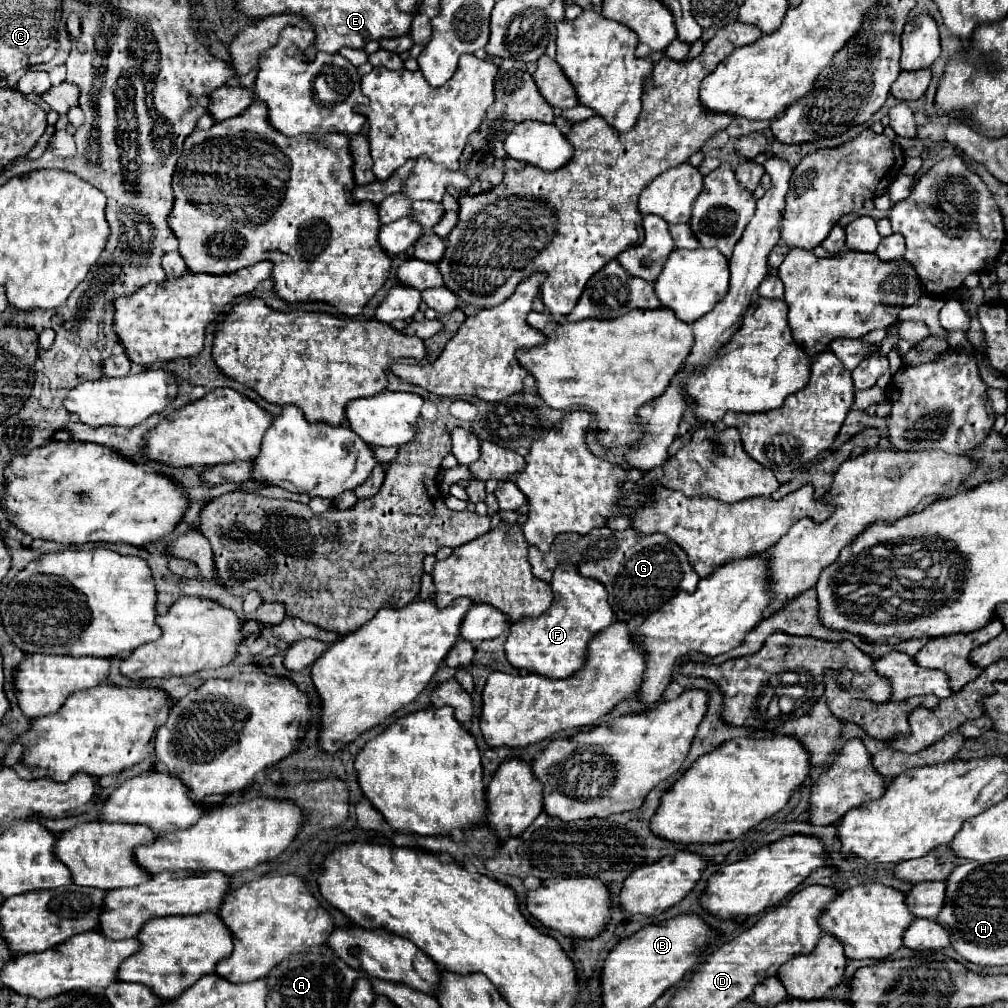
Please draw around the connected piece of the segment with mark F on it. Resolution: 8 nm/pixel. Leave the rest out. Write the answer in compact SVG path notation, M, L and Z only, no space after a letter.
M559 564L551 578L553 604L539 618L525 618L509 628L505 654L513 668L545 678L569 678L585 664L589 640L613 622L614 612L607 602L607 590L593 578L581 578L575 566Z

